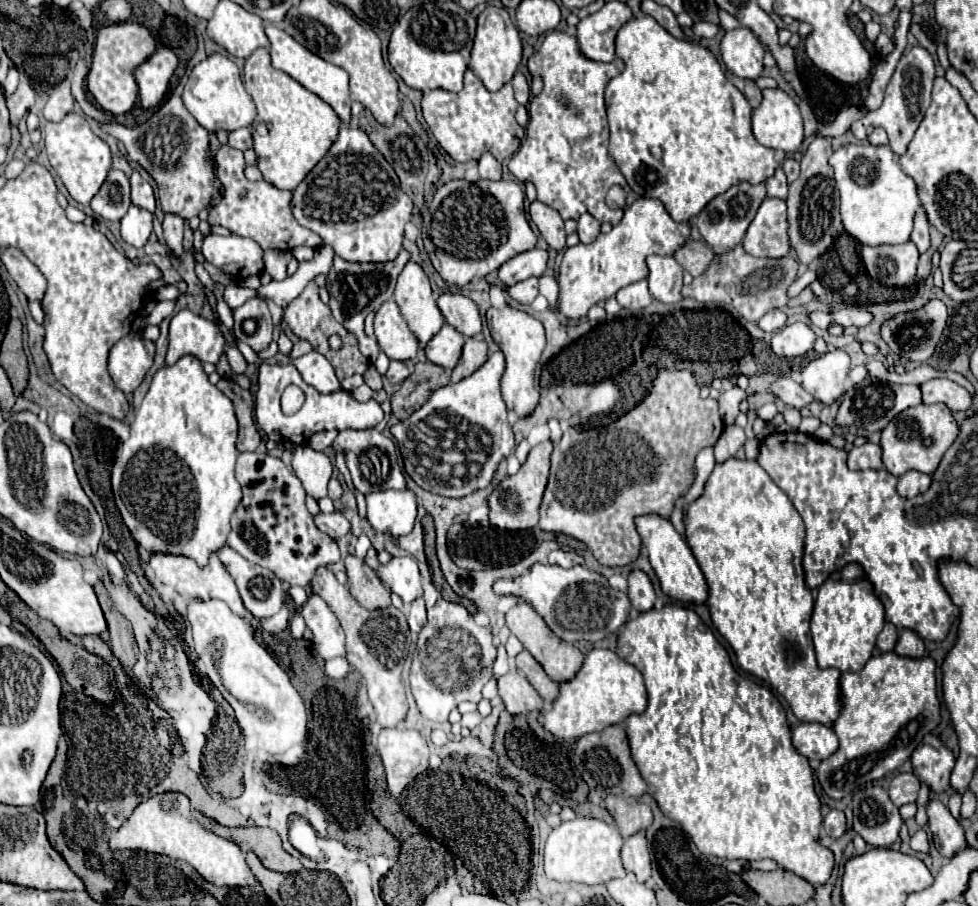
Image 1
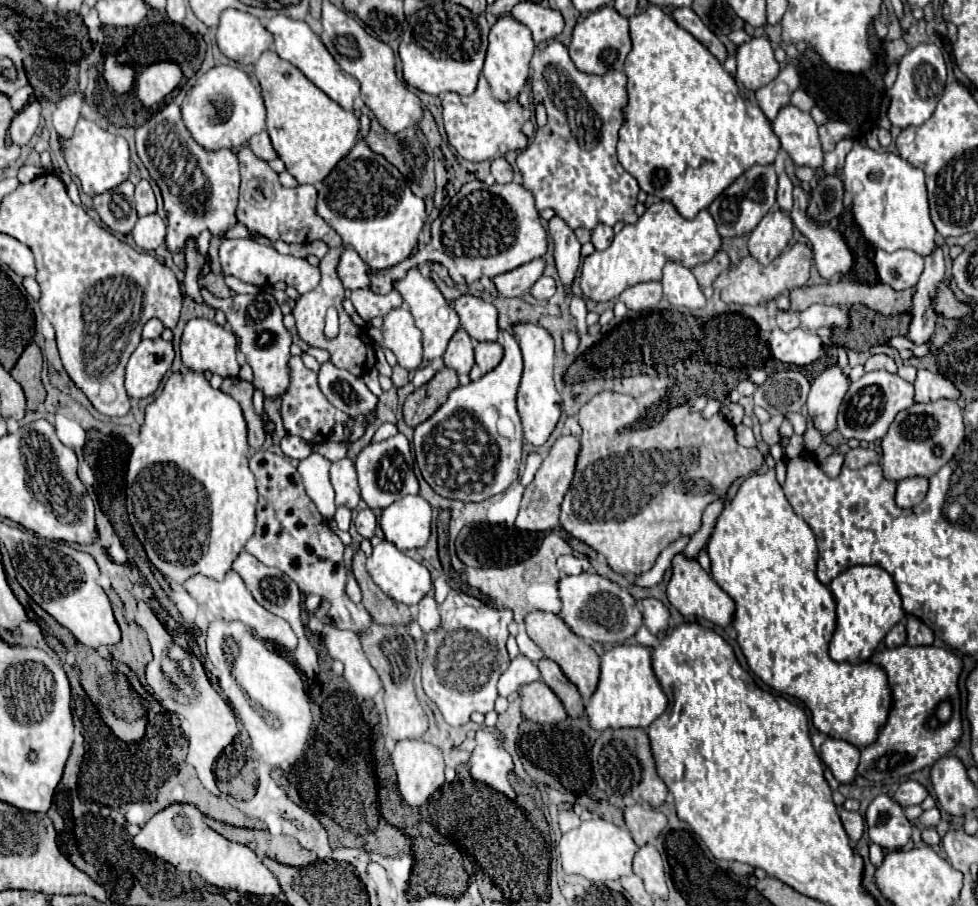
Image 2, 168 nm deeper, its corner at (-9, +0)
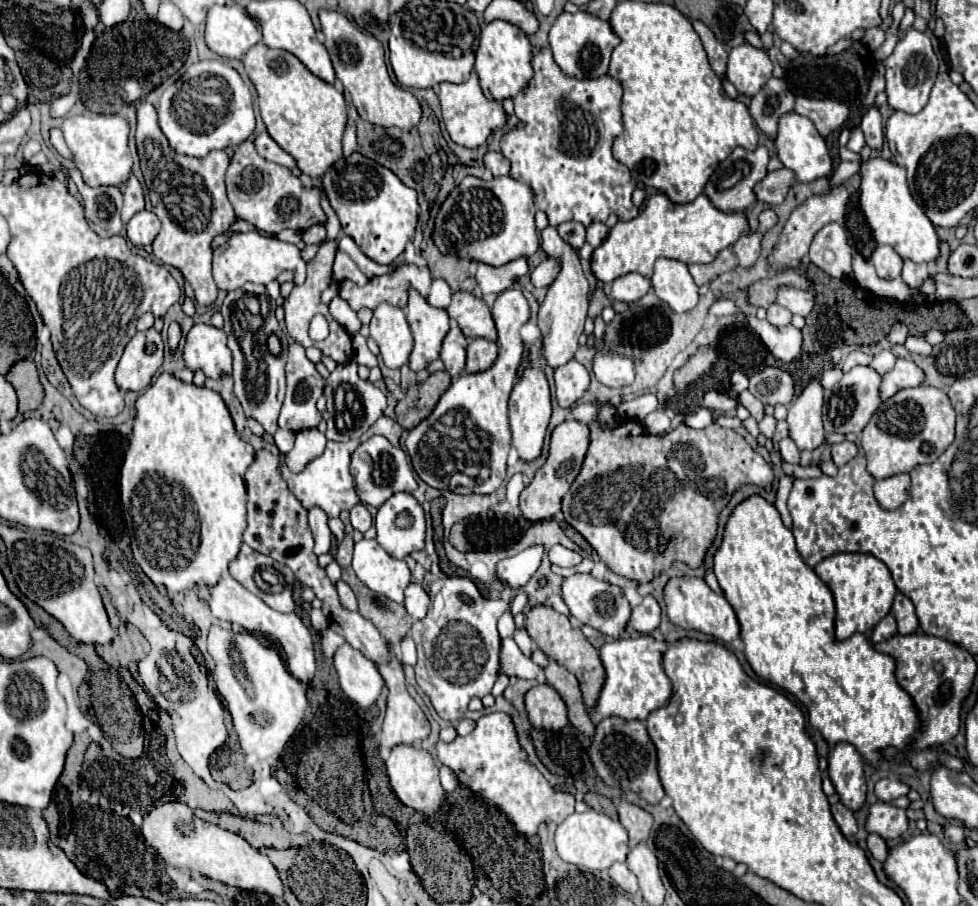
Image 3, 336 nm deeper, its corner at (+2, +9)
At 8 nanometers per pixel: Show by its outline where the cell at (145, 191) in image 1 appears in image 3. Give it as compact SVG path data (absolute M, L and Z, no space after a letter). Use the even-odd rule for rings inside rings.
M135 176L129 178L129 182L125 184L123 188L123 212L121 212L121 220L123 224L127 224L137 212L143 210L145 206L145 200L143 200L143 190L141 190L141 184Z

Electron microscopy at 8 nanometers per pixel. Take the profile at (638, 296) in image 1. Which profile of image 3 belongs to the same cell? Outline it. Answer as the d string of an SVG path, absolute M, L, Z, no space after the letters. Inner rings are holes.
M633 272L613 280L611 296L613 300L619 300L619 302L637 302L647 294L649 288L651 288L651 282L645 276Z

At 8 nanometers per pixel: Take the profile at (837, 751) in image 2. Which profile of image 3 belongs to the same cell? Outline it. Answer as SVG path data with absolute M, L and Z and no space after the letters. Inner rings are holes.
M837 744L831 748L829 756L829 776L839 794L839 800L853 812L857 812L865 804L867 784L863 758L851 744Z

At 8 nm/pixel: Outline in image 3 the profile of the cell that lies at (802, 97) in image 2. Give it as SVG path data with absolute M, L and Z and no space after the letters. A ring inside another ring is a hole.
M805 96L797 98L795 112L813 120L813 124L821 136L827 136L833 130L841 128L849 116L849 108L837 100L829 100L829 98L813 100L813 98L805 98Z

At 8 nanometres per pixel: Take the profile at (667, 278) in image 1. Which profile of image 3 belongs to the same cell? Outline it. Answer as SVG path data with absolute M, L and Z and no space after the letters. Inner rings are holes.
M659 258L655 262L651 284L655 288L655 294L675 312L693 310L699 300L697 284L693 282L687 266L679 260Z

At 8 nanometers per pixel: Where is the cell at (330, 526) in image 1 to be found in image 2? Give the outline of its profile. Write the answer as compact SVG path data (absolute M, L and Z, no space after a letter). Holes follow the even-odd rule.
M362 509L362 511L358 513L358 519L356 519L356 529L358 529L358 533L360 533L362 537L370 539L370 537L374 535L374 527L376 527L376 517L374 517L374 513L372 513L370 509Z

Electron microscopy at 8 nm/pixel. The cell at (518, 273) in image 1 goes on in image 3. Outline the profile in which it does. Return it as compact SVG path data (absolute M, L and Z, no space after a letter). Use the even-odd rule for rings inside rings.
M517 258L505 266L499 266L499 268L479 262L475 280L477 280L477 286L483 296L493 296L493 294L499 294L499 292L511 288L515 284L515 280L519 280L525 272L527 272L525 258Z

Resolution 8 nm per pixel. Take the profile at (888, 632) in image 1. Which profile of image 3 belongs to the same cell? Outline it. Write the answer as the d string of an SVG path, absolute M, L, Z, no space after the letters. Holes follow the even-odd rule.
M887 614L877 626L875 626L875 630L873 630L873 636L871 636L871 640L877 644L877 642L883 642L883 640L887 640L887 638L891 638L891 636L895 636L897 634L897 624L895 624L895 618L891 616L891 614Z

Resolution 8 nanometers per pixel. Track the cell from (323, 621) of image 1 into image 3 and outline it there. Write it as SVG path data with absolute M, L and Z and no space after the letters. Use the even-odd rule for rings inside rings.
M347 642L335 652L333 660L339 674L339 684L347 698L361 708L373 706L385 686L377 666L371 660L365 660L365 656L361 656L361 652Z

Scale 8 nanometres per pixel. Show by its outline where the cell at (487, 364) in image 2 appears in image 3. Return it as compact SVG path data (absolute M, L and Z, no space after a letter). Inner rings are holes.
M473 338L473 340L469 340L465 370L469 374L485 372L497 360L497 352L499 352L499 348L497 348L495 342L489 342L485 338Z

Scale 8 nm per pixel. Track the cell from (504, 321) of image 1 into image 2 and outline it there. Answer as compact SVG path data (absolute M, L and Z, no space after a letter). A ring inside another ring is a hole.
M514 323L512 325L514 335L518 337L518 345L524 359L524 371L522 381L518 387L518 413L522 419L522 429L526 441L532 445L546 443L548 435L558 423L560 409L562 409L562 397L554 387L552 381L552 367L554 367L554 339L552 335L538 323Z

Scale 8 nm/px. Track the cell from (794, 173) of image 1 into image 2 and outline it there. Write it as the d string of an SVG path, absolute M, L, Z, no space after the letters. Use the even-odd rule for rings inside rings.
M794 185L794 209L792 209L792 221L796 229L812 241L814 247L814 263L824 279L832 277L844 277L852 269L852 255L848 251L848 245L828 225L816 225L806 217L806 205L808 197L802 191L800 185Z

